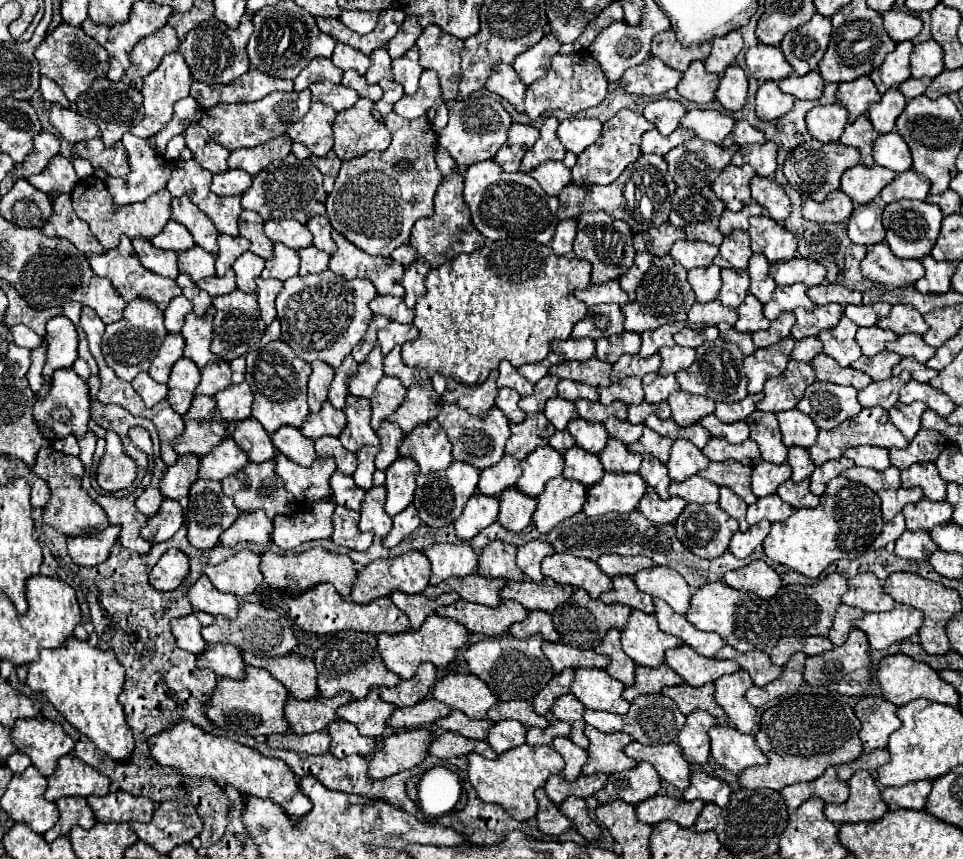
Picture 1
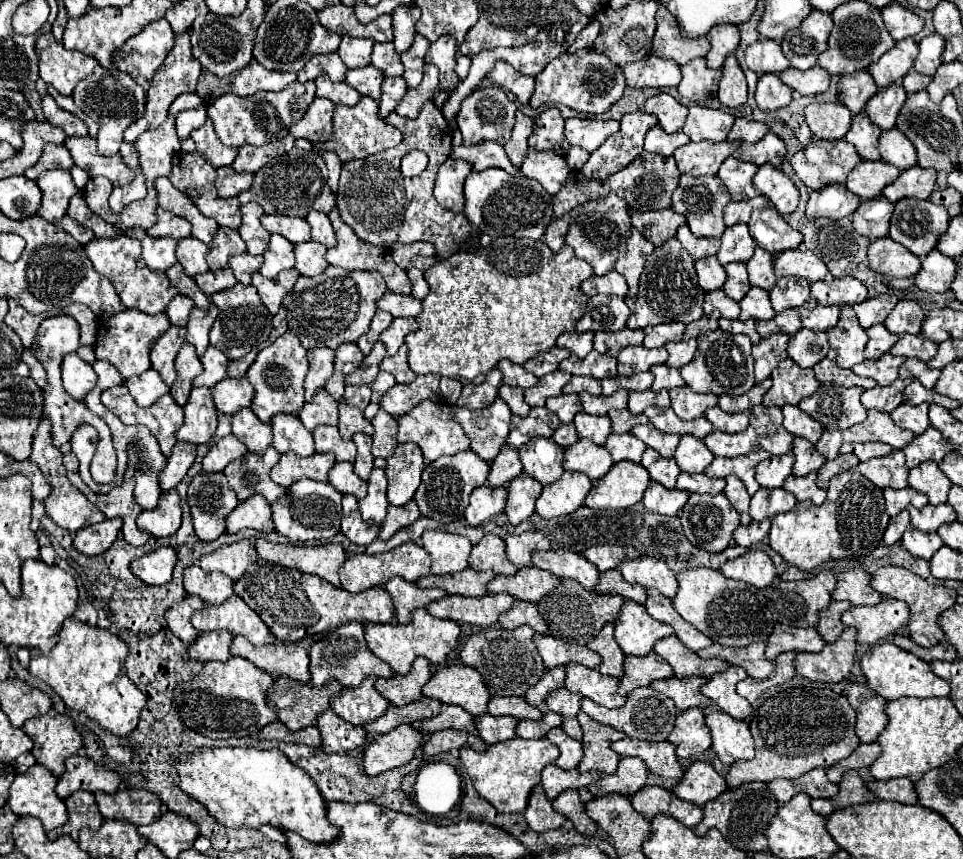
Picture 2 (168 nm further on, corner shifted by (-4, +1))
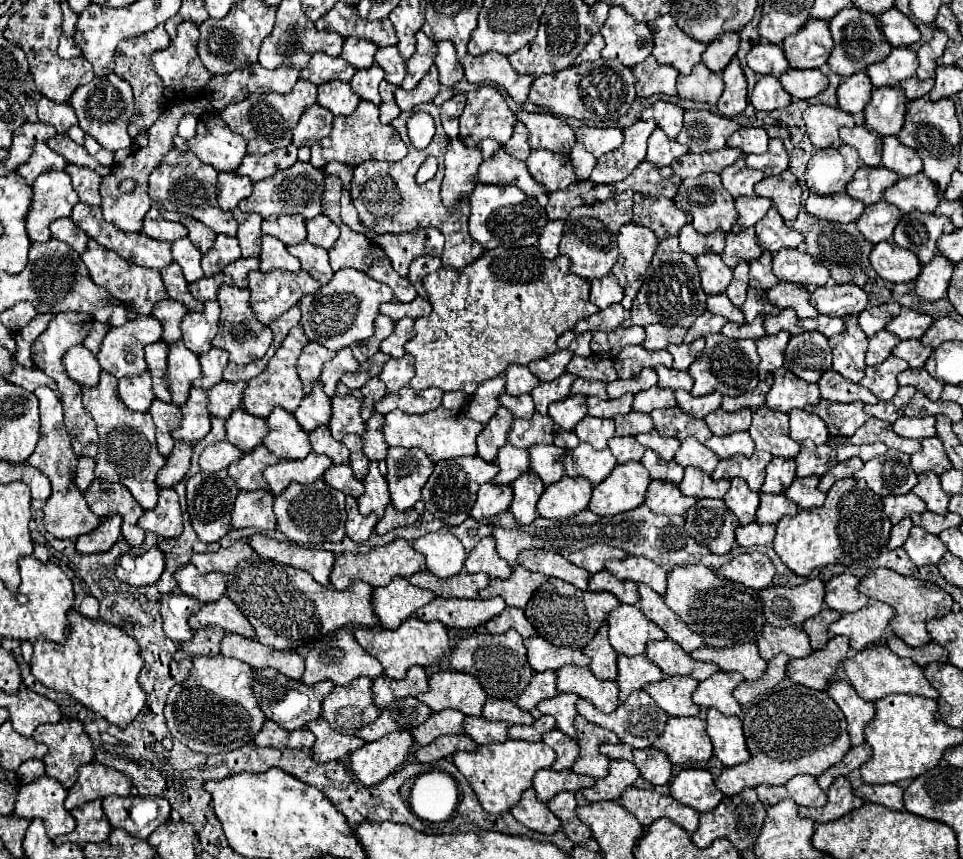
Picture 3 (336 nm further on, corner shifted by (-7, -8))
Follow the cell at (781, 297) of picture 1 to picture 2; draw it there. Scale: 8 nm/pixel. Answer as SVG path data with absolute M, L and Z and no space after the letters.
M780 277L770 291L770 303L776 313L810 303L810 283L802 277Z

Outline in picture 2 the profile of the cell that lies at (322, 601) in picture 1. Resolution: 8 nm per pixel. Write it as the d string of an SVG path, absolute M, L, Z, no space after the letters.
M250 563L246 575L234 583L234 593L266 623L278 641L300 641L308 635L332 631L348 621L394 621L392 597L382 587L370 587L360 593L348 593L320 577L300 573L276 563Z

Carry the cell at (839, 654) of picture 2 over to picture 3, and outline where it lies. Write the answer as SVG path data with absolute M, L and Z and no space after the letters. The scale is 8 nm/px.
M833 636L823 650L817 650L807 658L791 660L787 664L787 676L793 682L803 684L807 688L827 690L827 684L831 682L839 664L845 660L847 652L849 652L847 636Z

